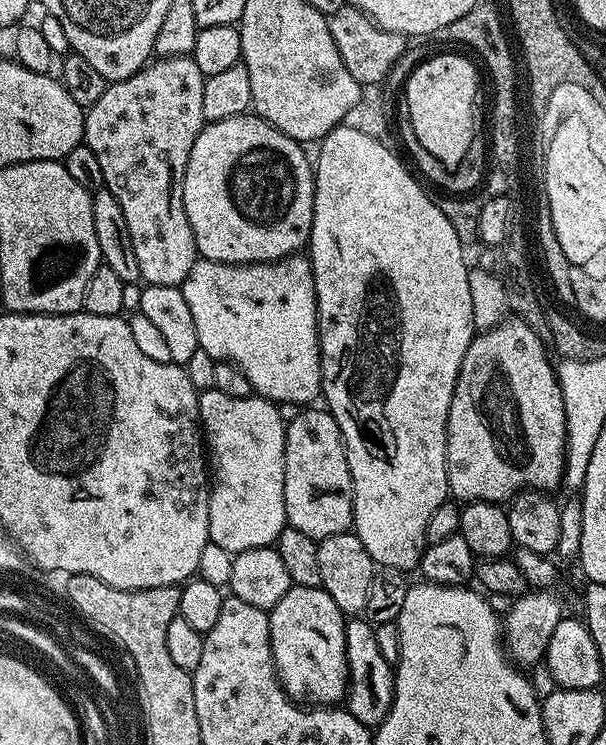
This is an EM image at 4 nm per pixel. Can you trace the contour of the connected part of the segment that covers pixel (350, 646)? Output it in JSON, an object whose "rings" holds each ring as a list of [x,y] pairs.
{"rings":[[[352,618],[344,625],[346,630],[346,662],[348,663],[348,694],[346,707],[358,722],[366,727],[375,729],[384,723],[386,714],[392,705],[394,698],[394,675],[393,665],[382,658],[378,651],[378,638],[376,629],[363,618]]]}

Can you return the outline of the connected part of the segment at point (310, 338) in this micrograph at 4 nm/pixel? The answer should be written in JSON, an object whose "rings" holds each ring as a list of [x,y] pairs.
{"rings":[[[307,255],[286,256],[269,264],[223,264],[217,260],[197,259],[182,285],[184,297],[194,314],[200,348],[217,362],[234,364],[250,378],[253,393],[277,405],[308,406],[321,395],[320,335],[316,317],[316,295],[312,261]]]}

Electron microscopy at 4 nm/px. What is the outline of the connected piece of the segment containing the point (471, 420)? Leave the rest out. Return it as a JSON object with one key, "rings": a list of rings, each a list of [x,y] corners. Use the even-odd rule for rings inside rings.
{"rings":[[[505,318],[493,328],[485,328],[479,334],[473,335],[470,346],[466,350],[466,358],[462,358],[462,366],[458,370],[458,382],[454,386],[454,398],[450,402],[448,415],[448,491],[457,501],[485,500],[491,504],[503,505],[519,492],[535,490],[551,493],[552,488],[564,484],[564,447],[568,444],[566,414],[554,364],[553,361],[548,361],[549,349],[544,348],[547,348],[545,341],[540,340],[538,335],[526,326],[526,322],[517,318]]]}

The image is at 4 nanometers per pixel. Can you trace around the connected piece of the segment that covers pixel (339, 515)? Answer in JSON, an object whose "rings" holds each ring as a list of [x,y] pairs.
{"rings":[[[323,407],[300,410],[296,417],[287,421],[286,434],[286,482],[284,483],[284,505],[287,527],[302,530],[317,542],[327,536],[342,534],[352,528],[352,479],[350,466],[344,449],[344,435],[338,430],[338,422],[331,412]]]}

